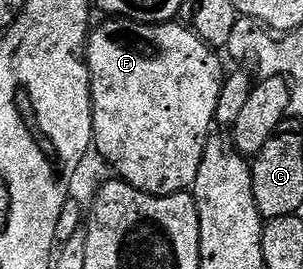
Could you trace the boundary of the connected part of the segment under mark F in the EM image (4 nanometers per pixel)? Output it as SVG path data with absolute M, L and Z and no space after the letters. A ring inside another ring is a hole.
M115 16L112 22L103 22L99 27L90 31L87 39L87 67L91 73L91 115L93 116L93 146L99 154L116 170L118 177L130 186L136 186L147 194L178 194L194 187L197 168L201 168L203 153L207 147L208 138L212 137L211 126L216 125L215 113L221 100L221 90L225 77L223 62L218 58L216 51L208 46L190 25L182 26L179 20L170 22L148 22L136 20L131 16Z

